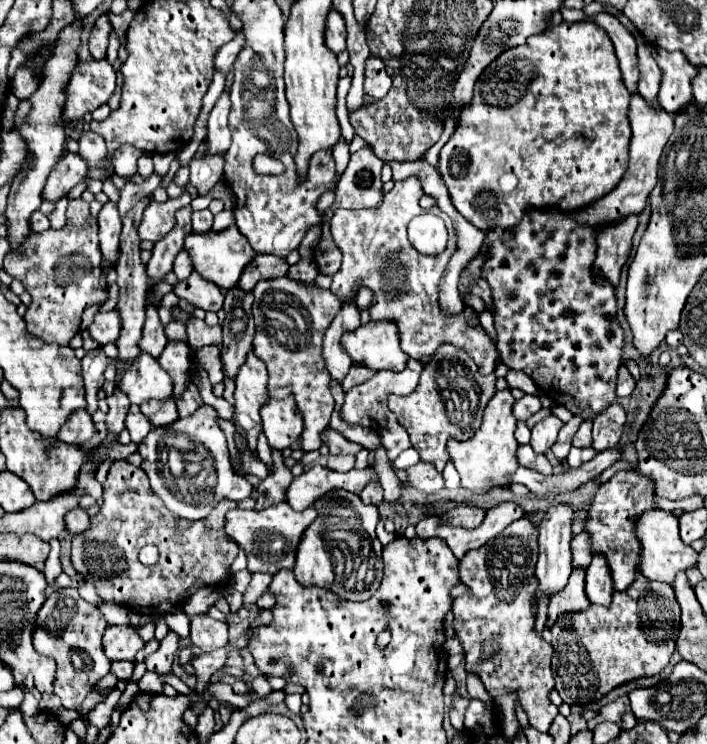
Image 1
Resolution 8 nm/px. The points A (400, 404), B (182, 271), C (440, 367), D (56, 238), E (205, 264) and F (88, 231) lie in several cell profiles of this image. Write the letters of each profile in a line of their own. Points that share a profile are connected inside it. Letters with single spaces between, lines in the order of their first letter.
A C
B
D F
E

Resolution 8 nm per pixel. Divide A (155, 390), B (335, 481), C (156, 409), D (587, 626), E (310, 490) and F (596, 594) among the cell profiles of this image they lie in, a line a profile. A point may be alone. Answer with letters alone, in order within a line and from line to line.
A
B E
C
D
F

